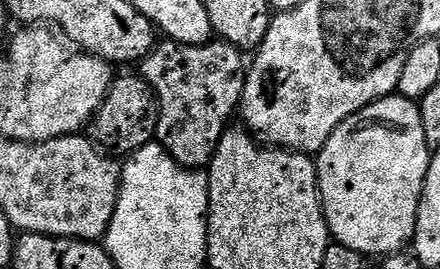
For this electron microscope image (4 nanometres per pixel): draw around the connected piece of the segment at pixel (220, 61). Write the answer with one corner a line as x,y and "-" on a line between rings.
164,39
146,54
139,62
138,73
156,93
156,104
160,109
156,124
157,142
185,169
204,169
212,161
221,135
227,132
232,113
240,108
240,96
244,94
246,57
228,41
213,39
202,46
183,45
180,42

